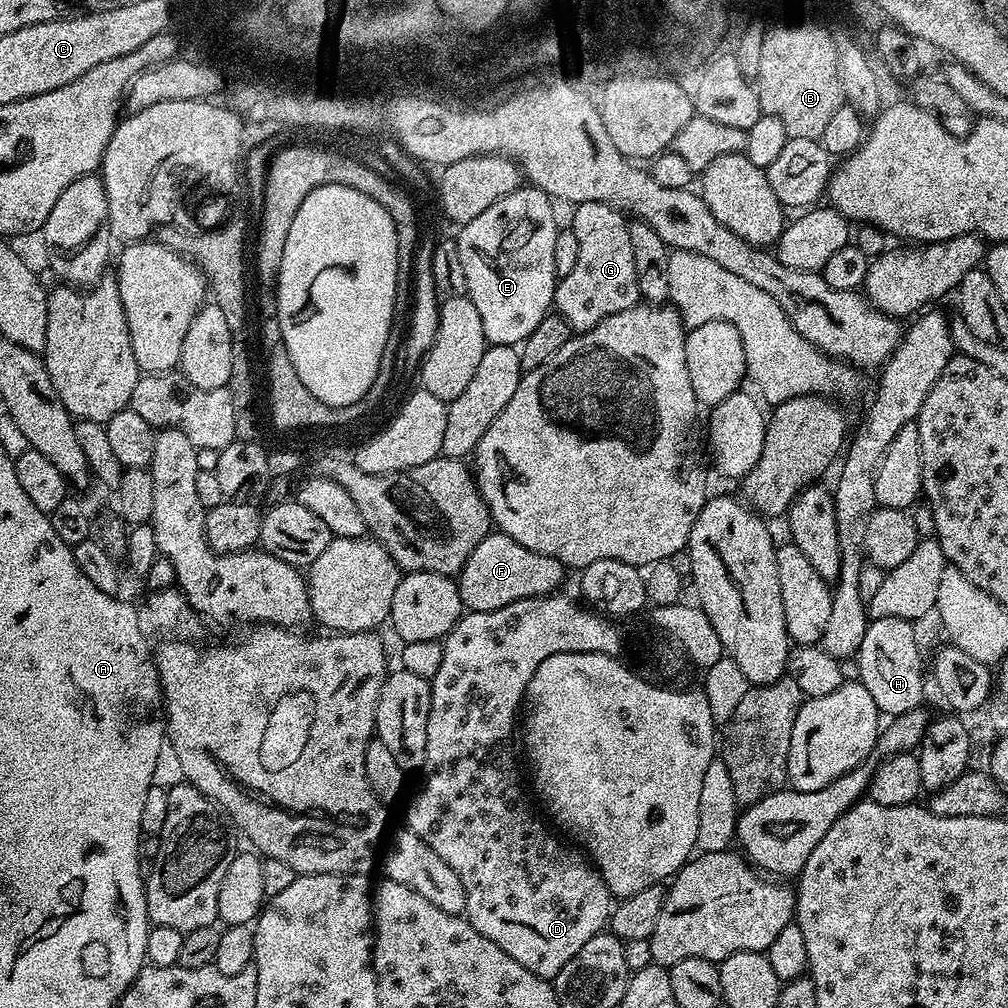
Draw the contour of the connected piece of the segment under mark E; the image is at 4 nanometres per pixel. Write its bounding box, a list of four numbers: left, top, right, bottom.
[455,186,558,345]

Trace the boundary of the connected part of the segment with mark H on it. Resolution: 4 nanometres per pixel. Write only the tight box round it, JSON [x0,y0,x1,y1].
[854,618,924,718]

